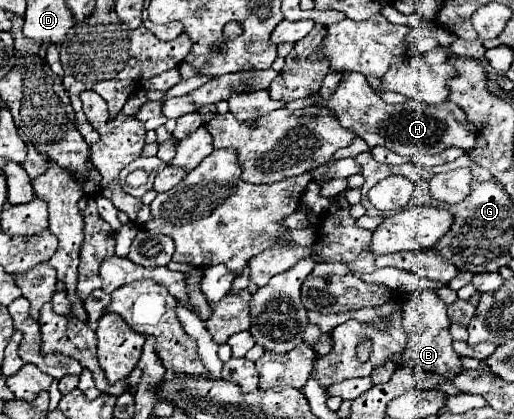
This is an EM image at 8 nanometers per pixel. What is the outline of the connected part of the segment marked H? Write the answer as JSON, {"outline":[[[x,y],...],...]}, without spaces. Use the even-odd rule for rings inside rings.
{"outline":[[[351,74],[345,76],[335,90],[335,94],[329,100],[315,96],[303,98],[303,100],[293,100],[287,102],[287,110],[301,110],[303,106],[309,104],[321,104],[325,108],[331,108],[337,114],[337,120],[341,122],[343,128],[349,128],[355,132],[355,136],[363,138],[367,146],[385,146],[397,154],[403,156],[419,156],[419,154],[439,154],[451,146],[459,146],[463,150],[475,148],[475,130],[467,122],[465,112],[453,104],[453,102],[443,102],[443,104],[423,104],[417,100],[407,100],[405,104],[385,104],[381,96],[369,86],[365,76]]]}

